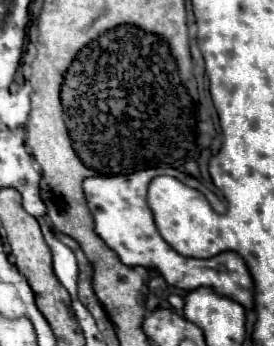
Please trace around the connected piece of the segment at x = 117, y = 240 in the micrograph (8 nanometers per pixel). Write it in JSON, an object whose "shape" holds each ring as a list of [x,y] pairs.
{"shape":[[[148,168],[148,170],[138,170],[134,174],[128,174],[128,176],[86,178],[84,180],[84,192],[86,192],[88,206],[94,214],[98,236],[118,254],[118,258],[126,266],[144,266],[144,268],[150,268],[150,270],[158,270],[166,278],[168,284],[182,288],[182,290],[196,290],[196,288],[202,288],[202,286],[210,286],[218,294],[236,300],[244,308],[252,308],[254,282],[252,282],[252,276],[250,276],[244,260],[238,254],[222,252],[222,254],[208,258],[208,260],[186,258],[186,256],[180,256],[176,250],[172,250],[168,246],[168,242],[160,236],[160,232],[154,224],[152,210],[146,202],[146,188],[148,188],[152,178],[162,176],[162,174],[174,176],[182,182],[186,182],[188,186],[200,190],[208,198],[208,202],[212,204],[212,208],[216,212],[222,214],[226,210],[226,204],[222,200],[218,200],[206,186],[202,186],[196,178],[182,174],[174,168]]]}

